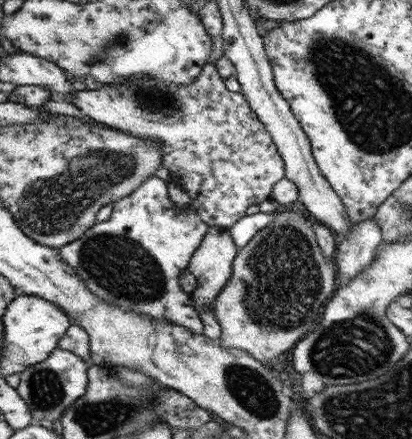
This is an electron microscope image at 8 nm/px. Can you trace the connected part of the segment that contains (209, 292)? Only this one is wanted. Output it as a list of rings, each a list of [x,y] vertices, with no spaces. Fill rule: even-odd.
[[[210,227],[205,240],[192,256],[188,271],[197,279],[192,303],[197,311],[207,306],[213,310],[216,296],[232,276],[232,264],[239,250],[225,227]]]

